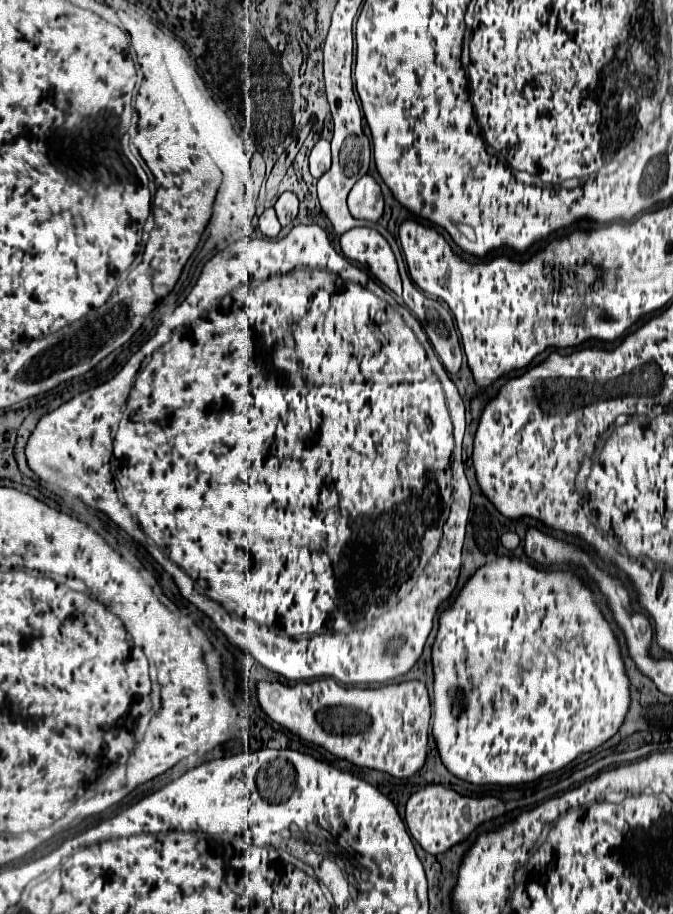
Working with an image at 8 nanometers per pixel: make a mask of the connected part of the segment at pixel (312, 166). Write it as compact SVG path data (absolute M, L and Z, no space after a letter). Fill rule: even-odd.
M319 140L309 152L309 172L313 178L321 178L331 168L331 148L327 140Z

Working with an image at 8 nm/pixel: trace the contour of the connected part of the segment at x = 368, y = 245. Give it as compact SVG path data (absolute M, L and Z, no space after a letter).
M351 228L341 236L341 252L361 264L381 284L401 296L401 278L387 240L373 228Z

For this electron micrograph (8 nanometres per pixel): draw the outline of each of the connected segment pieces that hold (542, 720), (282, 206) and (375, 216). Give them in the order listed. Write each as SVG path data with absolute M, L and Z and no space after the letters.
M507 554L497 556L493 562L477 568L475 574L463 584L455 602L439 614L439 630L431 648L431 662L433 662L433 704L431 704L433 738L439 758L453 776L475 786L485 786L485 784L519 786L565 768L577 756L593 752L599 746L603 746L607 740L611 740L623 726L631 706L631 692L629 692L631 682L625 672L621 644L617 634L611 630L609 622L605 620L603 612L599 610L594 590L571 571L537 570L533 564L517 556L507 556Z
M283 192L275 204L275 210L281 226L287 226L297 216L297 210L299 210L297 196L293 192Z
M365 174L349 192L347 206L355 218L377 222L384 212L384 197L373 176Z

